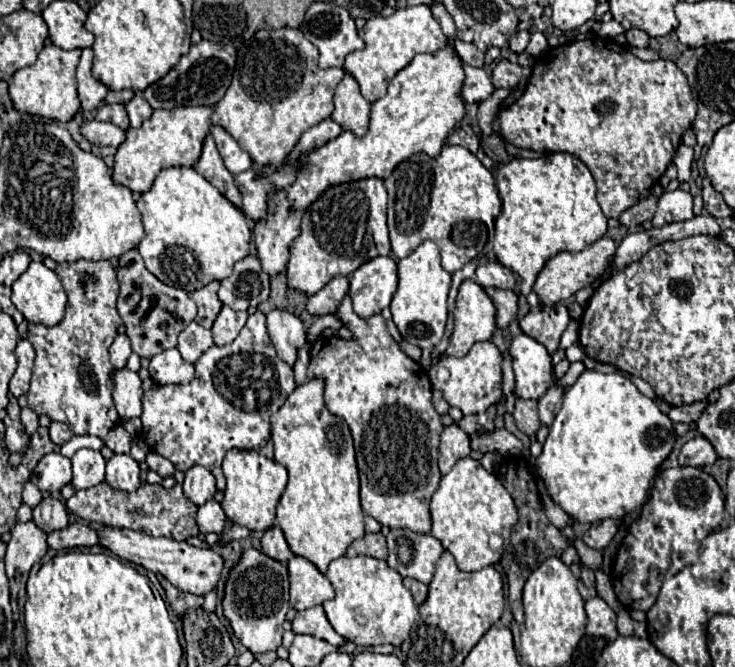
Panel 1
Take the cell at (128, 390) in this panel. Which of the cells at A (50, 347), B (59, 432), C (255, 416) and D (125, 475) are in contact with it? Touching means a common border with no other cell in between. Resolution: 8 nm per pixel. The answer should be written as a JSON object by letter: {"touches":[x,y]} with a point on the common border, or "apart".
{"A":{"touches":[112,397]},"B":"apart","C":{"touches":[141,398]},"D":"apart"}

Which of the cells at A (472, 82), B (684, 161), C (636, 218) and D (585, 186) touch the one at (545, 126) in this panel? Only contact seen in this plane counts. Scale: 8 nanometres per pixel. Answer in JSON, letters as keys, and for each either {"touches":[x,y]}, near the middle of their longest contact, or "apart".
{"A":"apart","B":{"touches":[675,151]},"C":{"touches":[627,207]},"D":{"touches":[592,177]}}

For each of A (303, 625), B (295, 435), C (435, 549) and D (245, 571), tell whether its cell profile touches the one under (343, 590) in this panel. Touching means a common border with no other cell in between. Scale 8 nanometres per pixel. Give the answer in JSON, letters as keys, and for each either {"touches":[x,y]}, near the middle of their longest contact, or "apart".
{"A":{"touches":[332,625]},"B":{"touches":[331,561]},"C":{"touches":[392,568]},"D":"apart"}

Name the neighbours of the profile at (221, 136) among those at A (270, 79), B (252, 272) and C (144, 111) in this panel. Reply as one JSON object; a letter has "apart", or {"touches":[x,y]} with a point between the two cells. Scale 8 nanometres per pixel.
{"A":{"touches":[236,142]},"B":"apart","C":"apart"}

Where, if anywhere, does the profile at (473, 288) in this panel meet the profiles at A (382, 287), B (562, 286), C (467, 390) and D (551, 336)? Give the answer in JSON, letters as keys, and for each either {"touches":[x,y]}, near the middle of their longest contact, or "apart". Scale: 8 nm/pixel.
{"A":"apart","B":"apart","C":{"touches":[467,351]},"D":"apart"}

